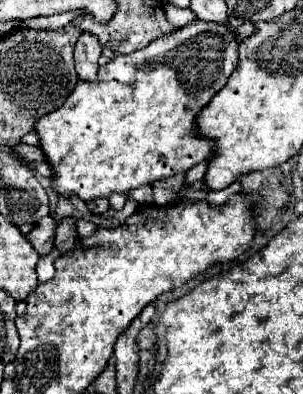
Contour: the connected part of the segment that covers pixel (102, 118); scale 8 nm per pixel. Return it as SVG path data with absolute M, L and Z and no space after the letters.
M195 20L167 36L153 40L147 48L115 56L107 66L99 66L95 82L79 82L65 104L37 120L41 148L55 170L53 188L61 196L77 194L81 200L111 196L111 192L127 194L143 184L185 172L195 164L209 160L215 152L211 138L197 134L197 116L203 106L227 84L237 68L239 38L229 24Z

